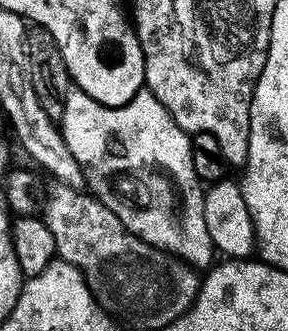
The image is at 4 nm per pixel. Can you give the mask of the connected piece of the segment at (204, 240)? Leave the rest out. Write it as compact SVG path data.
M72 89L67 93L66 109L59 122L59 130L75 161L79 161L85 169L94 167L97 173L104 173L111 167L132 165L137 161L133 155L136 149L138 156L170 166L169 171L177 175L177 183L181 183L181 191L185 191L185 200L190 209L185 221L171 221L177 225L173 227L173 235L167 231L167 221L159 221L157 235L151 237L149 243L173 258L183 260L194 269L208 268L214 262L213 242L204 220L204 188L191 165L190 136L173 120L171 113L167 113L164 105L151 92L142 89L130 103L121 107L108 107L95 101L87 93Z

